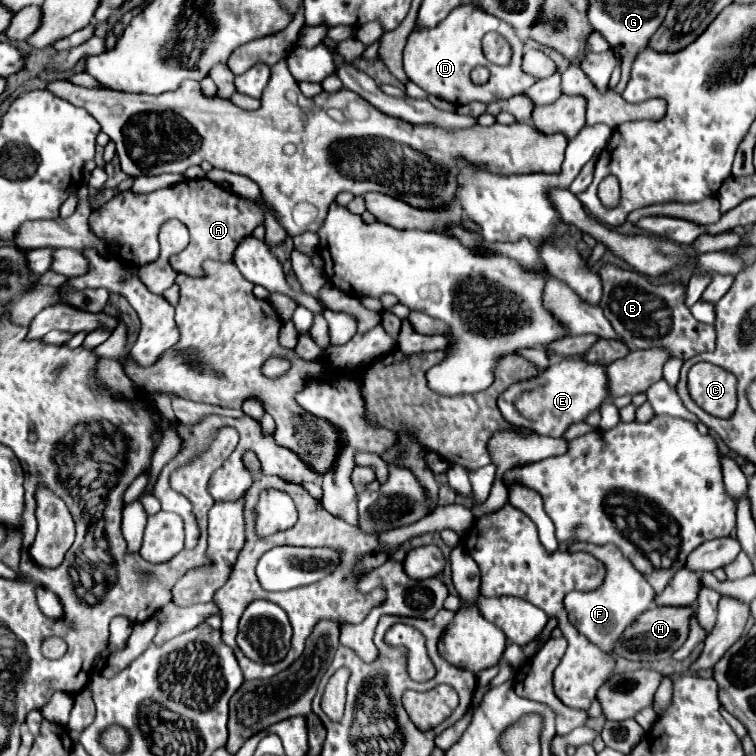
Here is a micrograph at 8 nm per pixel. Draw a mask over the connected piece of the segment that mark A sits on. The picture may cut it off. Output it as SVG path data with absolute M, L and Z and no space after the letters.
M200 178L200 180L182 180L180 184L154 190L150 194L134 194L132 190L122 190L106 204L102 204L98 210L92 210L90 228L94 230L96 236L106 240L110 238L122 244L120 250L122 262L130 266L144 266L160 256L158 232L162 224L168 222L170 218L180 220L190 230L190 244L182 250L182 254L176 254L170 260L176 272L184 272L188 276L202 276L204 260L218 260L218 262L232 260L236 244L264 222L260 206L232 192L222 190L216 182L208 178Z

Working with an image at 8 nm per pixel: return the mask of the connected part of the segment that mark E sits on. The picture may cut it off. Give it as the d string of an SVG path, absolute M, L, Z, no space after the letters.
M562 360L556 364L552 362L546 370L538 372L536 378L510 386L498 398L498 408L510 424L532 428L542 436L560 438L572 424L584 422L594 410L598 410L606 398L606 366L588 364L586 360Z

